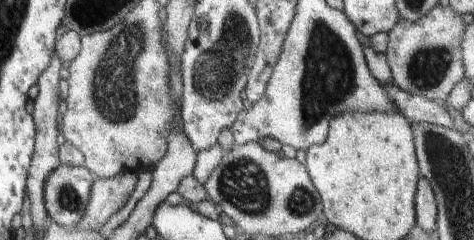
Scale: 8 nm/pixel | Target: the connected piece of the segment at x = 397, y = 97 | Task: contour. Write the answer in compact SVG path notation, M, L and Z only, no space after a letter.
M393 81L383 86L385 87L386 94L393 99L397 109L406 120L435 124L450 129L456 127L455 121L449 115L447 109L441 106L439 102L406 94Z

